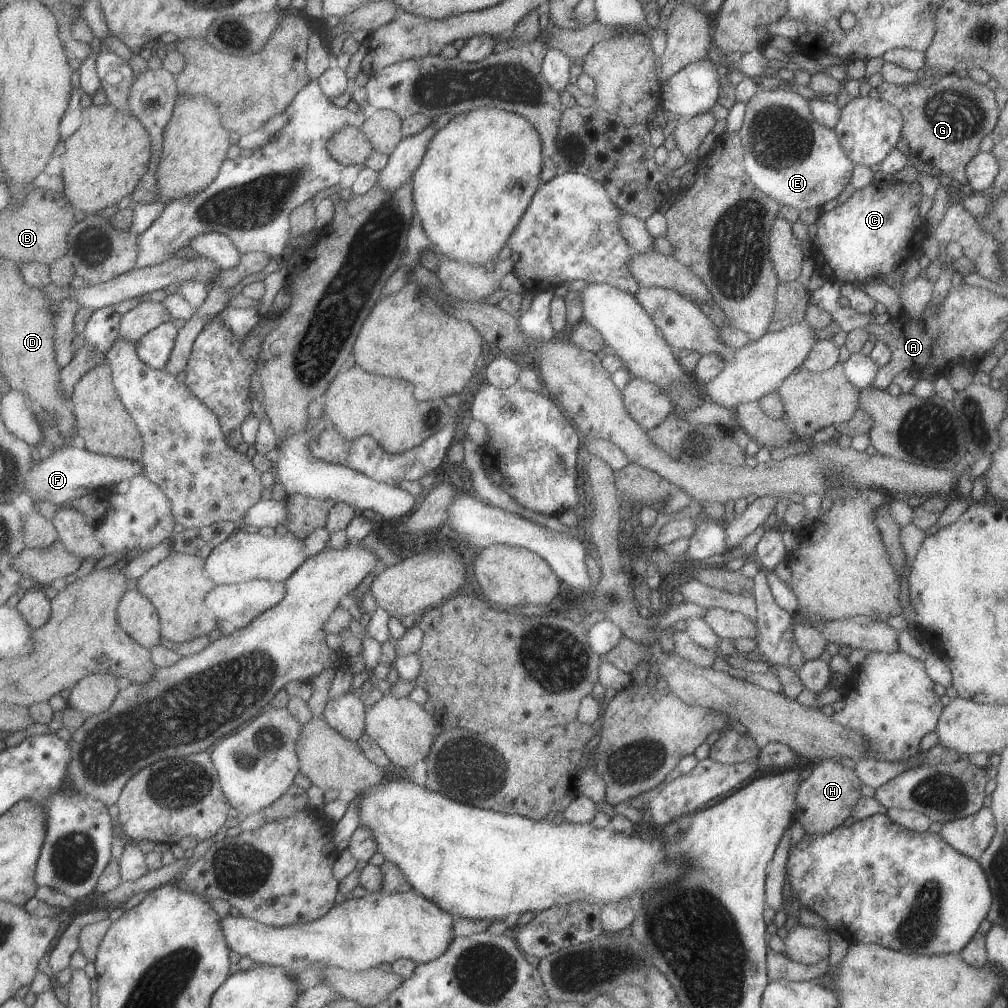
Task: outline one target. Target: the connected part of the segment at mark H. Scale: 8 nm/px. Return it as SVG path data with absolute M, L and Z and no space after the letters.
M837 759L813 761L810 774L797 786L793 821L797 821L803 827L807 836L819 836L831 832L851 816L853 806L860 798L861 787L862 783L855 770L841 766Z

